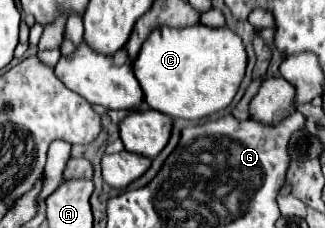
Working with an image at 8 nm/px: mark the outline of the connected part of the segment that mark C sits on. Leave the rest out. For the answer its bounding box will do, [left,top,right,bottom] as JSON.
[134,24,246,120]

